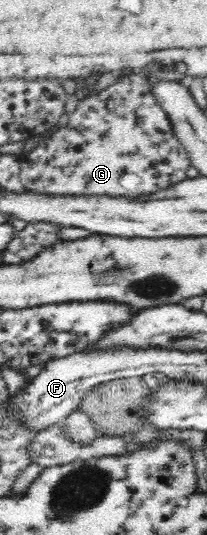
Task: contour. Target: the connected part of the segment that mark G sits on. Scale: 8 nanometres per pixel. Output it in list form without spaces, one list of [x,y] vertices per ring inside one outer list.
[[[124,76],[118,78],[112,86],[108,86],[100,92],[92,92],[79,102],[73,113],[69,114],[67,125],[56,129],[48,138],[41,140],[39,144],[29,153],[19,156],[20,180],[28,191],[36,191],[40,194],[52,195],[93,195],[106,197],[130,197],[136,198],[148,194],[154,194],[159,190],[167,189],[178,182],[187,179],[186,171],[191,165],[184,145],[173,133],[173,126],[167,117],[166,111],[157,102],[152,91],[151,79],[142,76]]]

